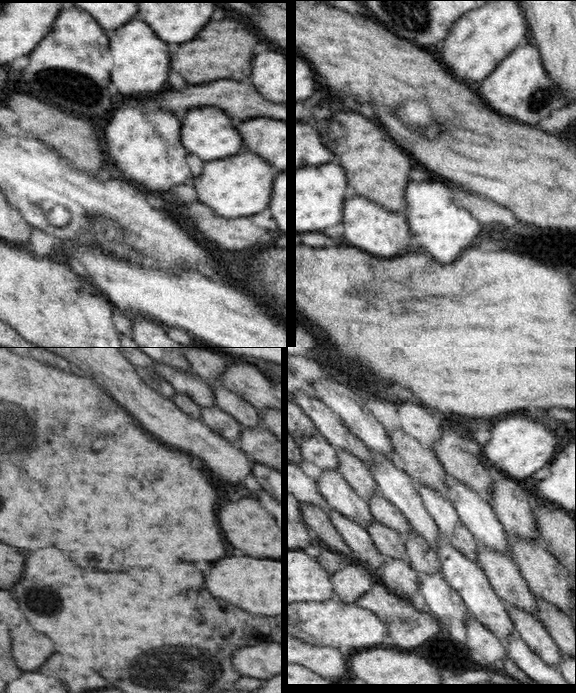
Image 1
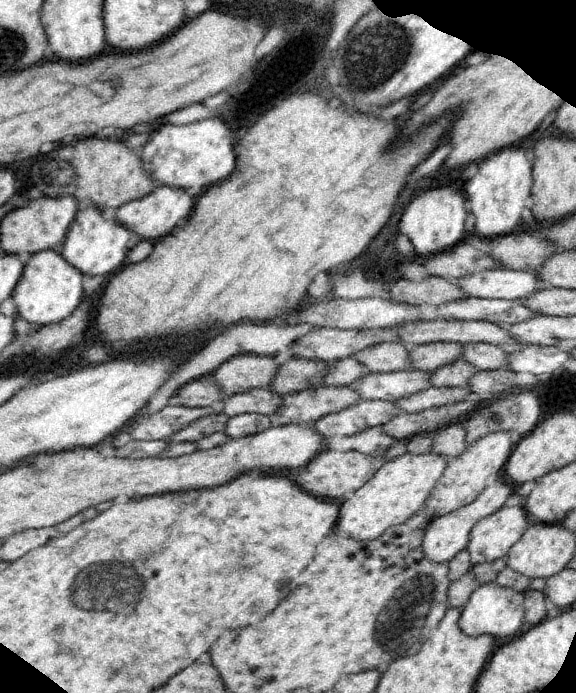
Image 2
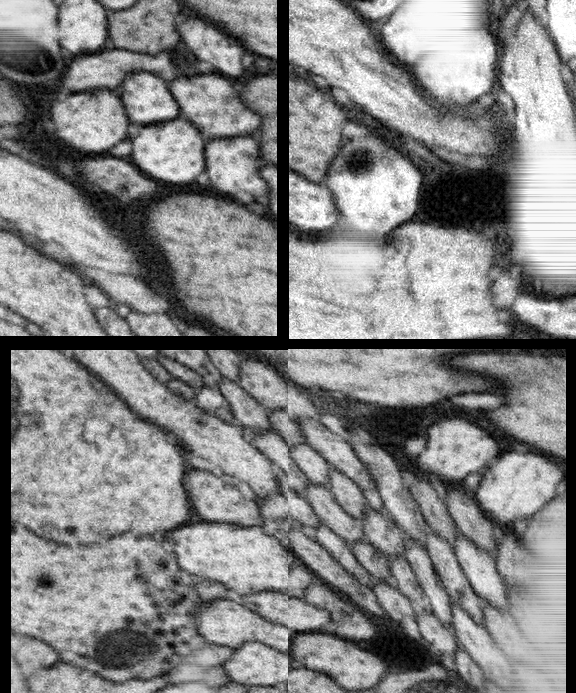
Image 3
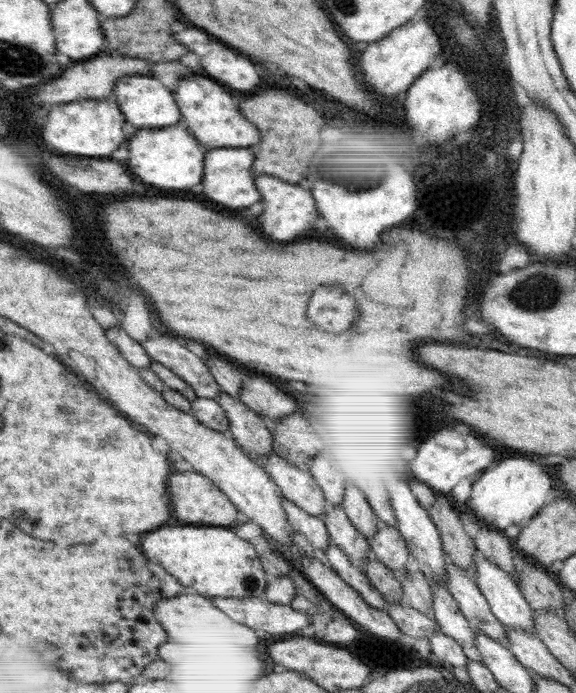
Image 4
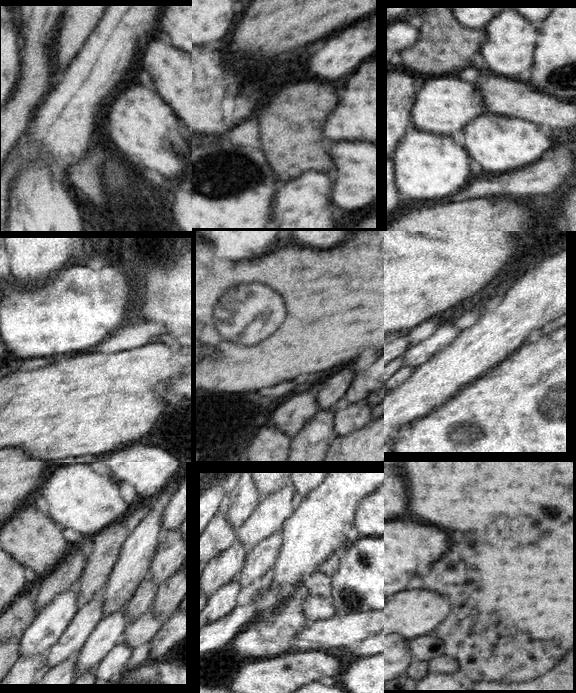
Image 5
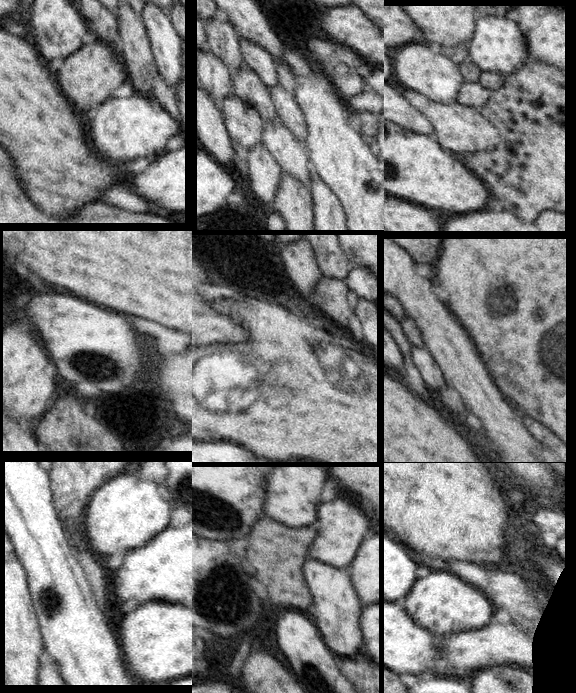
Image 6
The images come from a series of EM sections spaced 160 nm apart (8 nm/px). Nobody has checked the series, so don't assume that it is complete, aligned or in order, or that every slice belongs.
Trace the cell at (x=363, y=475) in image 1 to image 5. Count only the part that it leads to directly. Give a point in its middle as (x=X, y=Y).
(x=217, y=535)

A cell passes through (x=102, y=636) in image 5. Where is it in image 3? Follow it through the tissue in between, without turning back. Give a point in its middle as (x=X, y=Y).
(x=441, y=604)

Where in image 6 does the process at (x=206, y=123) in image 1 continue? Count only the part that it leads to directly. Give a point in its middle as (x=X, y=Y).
(x=388, y=636)

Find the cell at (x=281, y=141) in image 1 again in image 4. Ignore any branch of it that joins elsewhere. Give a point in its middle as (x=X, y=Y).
(x=210, y=112)

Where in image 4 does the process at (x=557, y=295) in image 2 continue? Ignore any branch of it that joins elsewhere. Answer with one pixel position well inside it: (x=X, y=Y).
(x=526, y=647)

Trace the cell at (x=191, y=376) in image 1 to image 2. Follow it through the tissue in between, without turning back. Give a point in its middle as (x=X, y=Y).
(x=198, y=430)

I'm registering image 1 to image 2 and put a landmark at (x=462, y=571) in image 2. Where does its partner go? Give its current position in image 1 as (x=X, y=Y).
(x=227, y=691)

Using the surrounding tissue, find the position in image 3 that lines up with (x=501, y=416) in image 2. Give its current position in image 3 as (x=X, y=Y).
(x=357, y=604)

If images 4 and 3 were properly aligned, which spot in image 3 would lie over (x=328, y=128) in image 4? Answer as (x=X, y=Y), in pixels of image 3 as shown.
(x=326, y=118)

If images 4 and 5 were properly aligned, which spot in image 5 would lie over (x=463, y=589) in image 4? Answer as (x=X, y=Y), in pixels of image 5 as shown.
(x=108, y=583)

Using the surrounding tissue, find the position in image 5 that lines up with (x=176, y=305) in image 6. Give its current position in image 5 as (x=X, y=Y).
(x=173, y=360)

